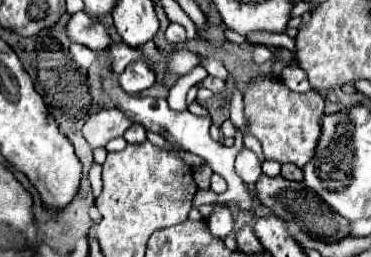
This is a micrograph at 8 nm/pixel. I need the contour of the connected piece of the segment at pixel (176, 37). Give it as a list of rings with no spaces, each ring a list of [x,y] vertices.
[[[169,24],[169,28],[165,30],[165,40],[171,42],[171,44],[181,44],[185,42],[185,28],[179,26],[179,24]]]

